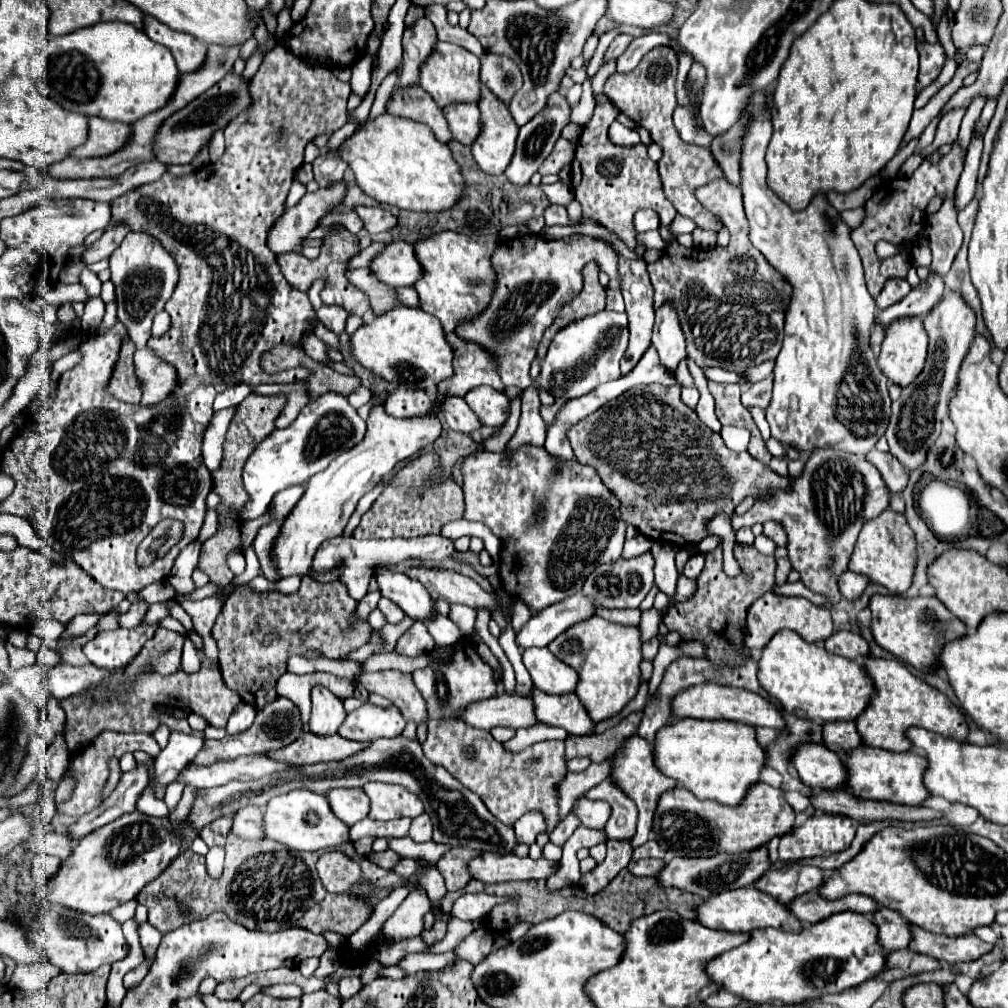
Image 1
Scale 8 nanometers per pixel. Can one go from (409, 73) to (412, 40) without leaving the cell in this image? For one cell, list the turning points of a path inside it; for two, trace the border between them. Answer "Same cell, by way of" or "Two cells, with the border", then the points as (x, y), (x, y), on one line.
Same cell, by way of (414, 55)

